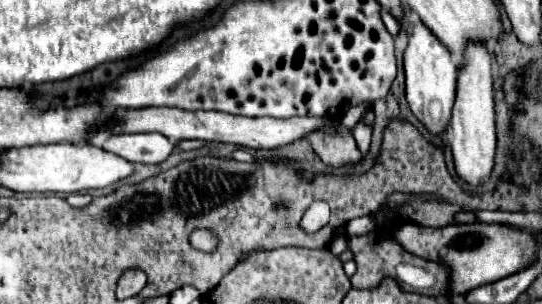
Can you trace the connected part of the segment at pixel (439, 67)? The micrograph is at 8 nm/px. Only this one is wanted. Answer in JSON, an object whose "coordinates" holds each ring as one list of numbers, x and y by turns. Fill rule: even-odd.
{"coordinates":[[415,22,409,30,409,44,405,50,405,76,407,76,407,102,413,114,425,124,433,134,443,132,451,120,451,108,455,104,457,90,457,64,449,56,449,50,425,24]]}

